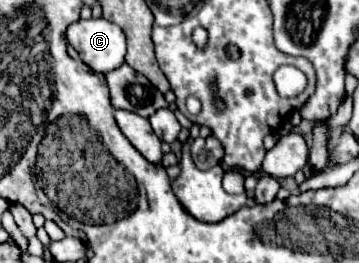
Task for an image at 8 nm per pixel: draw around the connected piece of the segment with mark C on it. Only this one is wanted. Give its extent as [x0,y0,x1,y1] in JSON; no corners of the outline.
[66,19,126,73]

